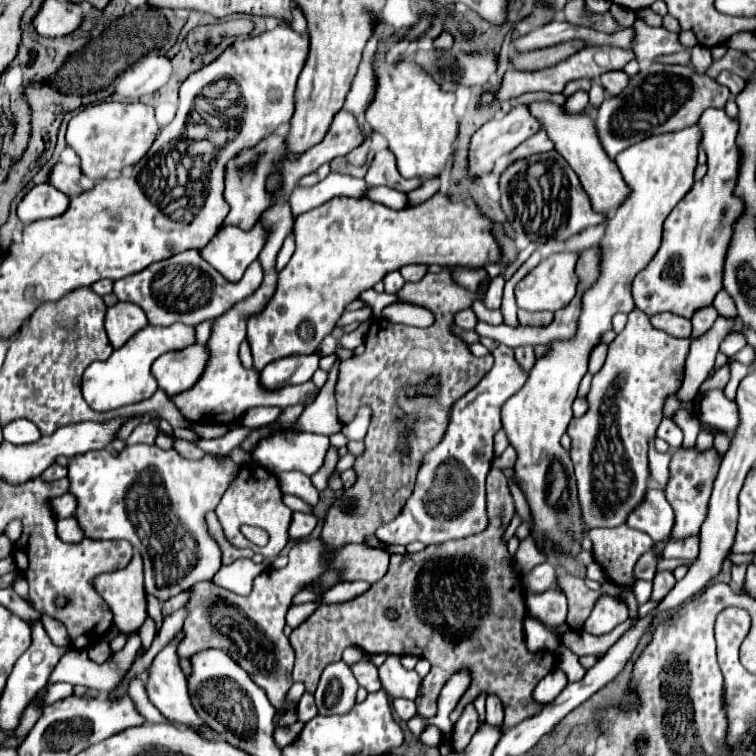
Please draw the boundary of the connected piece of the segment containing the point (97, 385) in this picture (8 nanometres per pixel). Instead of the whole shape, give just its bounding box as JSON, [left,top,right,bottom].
[82,323,196,411]

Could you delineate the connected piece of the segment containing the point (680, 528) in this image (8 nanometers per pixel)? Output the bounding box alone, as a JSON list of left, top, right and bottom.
[664,447,722,539]

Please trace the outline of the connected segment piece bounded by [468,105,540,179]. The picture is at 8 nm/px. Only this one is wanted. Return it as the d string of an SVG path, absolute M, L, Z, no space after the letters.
M526 105L514 107L502 119L492 119L492 121L484 123L470 139L470 151L468 151L468 175L470 175L470 179L480 179L484 173L490 173L494 169L494 163L498 157L514 151L522 141L526 141L528 137L532 137L538 131L540 131L540 123L536 123L536 119L532 119L532 115L528 115Z

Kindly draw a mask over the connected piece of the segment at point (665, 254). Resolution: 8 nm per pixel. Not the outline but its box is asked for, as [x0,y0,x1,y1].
[632,109,744,319]

